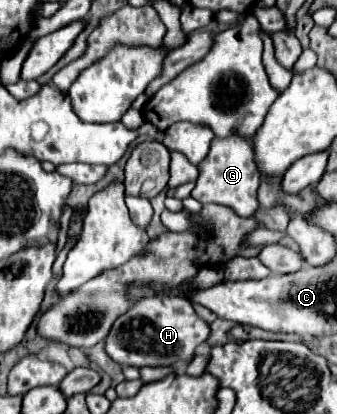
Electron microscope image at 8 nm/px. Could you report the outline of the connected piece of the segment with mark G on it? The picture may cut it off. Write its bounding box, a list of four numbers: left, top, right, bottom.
[192,135,260,217]

